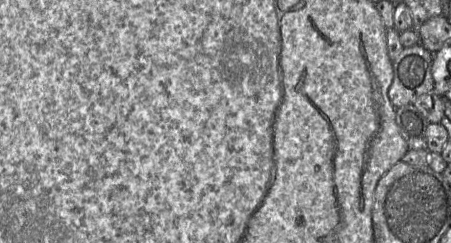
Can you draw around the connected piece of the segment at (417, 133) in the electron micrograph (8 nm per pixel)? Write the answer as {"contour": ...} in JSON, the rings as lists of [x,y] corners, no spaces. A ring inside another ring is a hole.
{"contour":[[[413,103],[395,109],[396,123],[409,150],[426,150],[426,129],[430,124],[427,118]]]}

